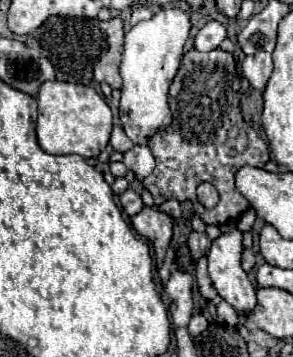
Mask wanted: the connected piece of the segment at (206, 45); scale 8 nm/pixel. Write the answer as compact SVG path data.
M209 21L195 37L195 49L197 51L213 51L219 47L219 43L225 39L227 29L219 21Z

